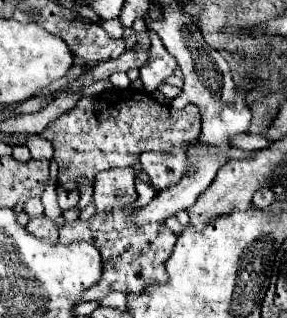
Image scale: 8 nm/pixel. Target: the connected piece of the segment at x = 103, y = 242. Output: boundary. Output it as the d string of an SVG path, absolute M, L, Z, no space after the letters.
M127 203L121 205L119 209L111 213L99 213L87 223L73 221L69 225L63 225L63 239L83 239L95 245L103 257L103 277L97 283L97 287L91 287L83 301L93 301L93 299L103 299L111 291L121 291L121 293L145 293L145 289L153 283L165 283L167 273L165 273L165 261L169 259L169 253L173 251L173 245L177 241L175 233L165 225L165 223L153 223L153 225L143 225L143 227L129 227L129 215L137 209L137 203Z

